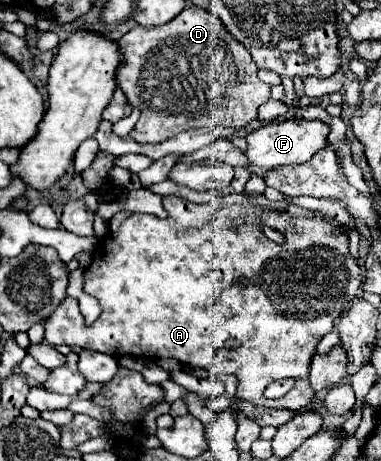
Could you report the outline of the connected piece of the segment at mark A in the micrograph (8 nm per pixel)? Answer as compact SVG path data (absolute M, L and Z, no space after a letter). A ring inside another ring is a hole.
M166 196L162 198L164 210L168 212L168 218L160 220L154 214L132 214L130 218L126 218L122 222L122 226L118 228L118 232L110 232L106 234L98 246L96 246L96 260L84 270L84 292L94 296L100 302L102 314L94 324L84 324L84 318L80 316L78 310L78 300L74 298L66 298L56 312L48 318L46 322L46 342L52 346L58 344L78 344L80 348L88 348L94 352L102 352L102 354L110 354L114 358L120 356L134 356L134 358L142 358L142 360L152 360L152 358L176 358L186 366L200 366L206 368L212 376L216 374L232 374L238 378L238 388L236 388L236 396L240 400L252 402L254 406L266 406L266 408L284 408L284 410L292 410L292 412L302 412L304 408L308 408L314 400L314 390L308 384L308 368L310 368L310 358L316 352L316 344L322 340L322 336L326 336L332 328L334 328L334 320L342 314L344 306L356 298L358 288L362 286L362 272L360 266L356 264L354 256L348 252L348 234L344 230L340 230L338 226L322 220L322 218L304 218L304 216L292 216L288 212L284 214L274 214L270 210L258 210L258 206L254 204L224 204L224 202L208 202L208 204L194 204L188 200L182 200L178 196ZM260 226L270 226L270 228L278 228L278 232L284 234L284 242L276 244L272 240L268 240ZM280 378L294 378L296 386L284 394L278 400L268 400L264 396L264 388Z

